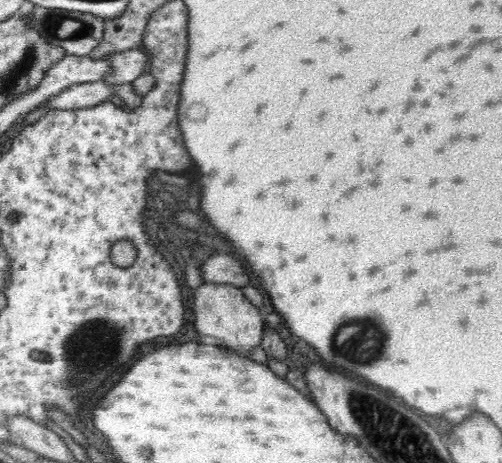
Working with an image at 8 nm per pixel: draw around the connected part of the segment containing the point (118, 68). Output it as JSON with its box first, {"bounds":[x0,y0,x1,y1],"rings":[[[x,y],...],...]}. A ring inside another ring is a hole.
{"bounds":[101,48,149,85],"rings":[[[132,48],[128,51],[116,52],[107,59],[111,70],[101,77],[101,82],[106,85],[132,83],[137,77],[146,73],[149,63],[148,56],[139,48]]]}

